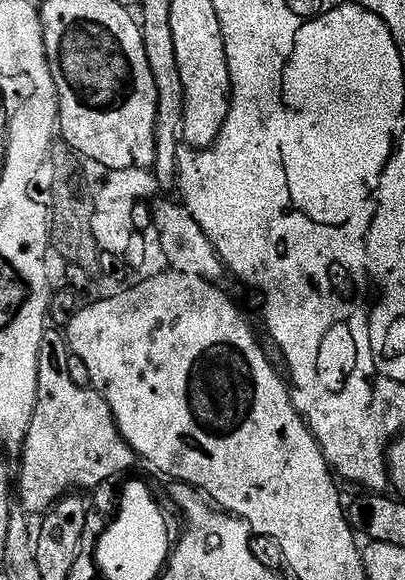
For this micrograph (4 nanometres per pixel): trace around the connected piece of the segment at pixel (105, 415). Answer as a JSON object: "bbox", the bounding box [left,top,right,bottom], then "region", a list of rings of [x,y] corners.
{"bbox":[18,327,138,515],"region":[[[52,327],[45,332],[44,342],[40,348],[40,358],[38,359],[38,400],[36,401],[36,410],[34,411],[34,419],[30,423],[30,431],[24,440],[24,447],[20,461],[20,481],[18,477],[18,501],[24,506],[24,512],[29,515],[43,515],[56,504],[57,501],[64,500],[73,491],[84,491],[80,489],[95,490],[96,486],[101,485],[103,481],[110,481],[119,478],[121,475],[127,474],[132,464],[137,464],[138,458],[133,453],[131,447],[126,443],[126,439],[120,433],[120,428],[116,425],[116,417],[112,413],[110,403],[105,399],[103,392],[97,391],[91,387],[83,389],[78,387],[78,383],[74,383],[74,379],[70,379],[70,350],[65,337],[59,328]]]}

